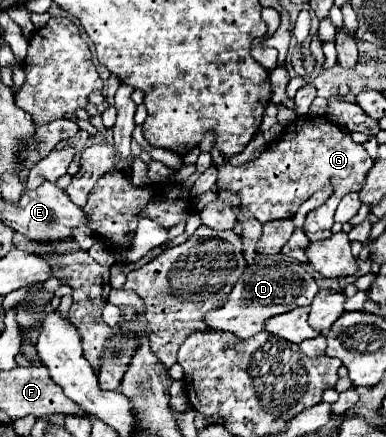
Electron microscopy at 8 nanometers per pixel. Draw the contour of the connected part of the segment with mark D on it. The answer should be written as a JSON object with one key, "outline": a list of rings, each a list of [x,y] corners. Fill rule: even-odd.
{"outline":[[[258,258],[254,264],[250,264],[240,276],[240,280],[234,284],[226,304],[220,310],[208,312],[204,316],[204,322],[210,330],[216,332],[232,332],[238,338],[250,338],[252,334],[258,334],[264,326],[264,322],[276,314],[288,312],[296,306],[308,306],[312,304],[314,296],[318,294],[318,284],[302,264],[278,264],[274,258]]]}

